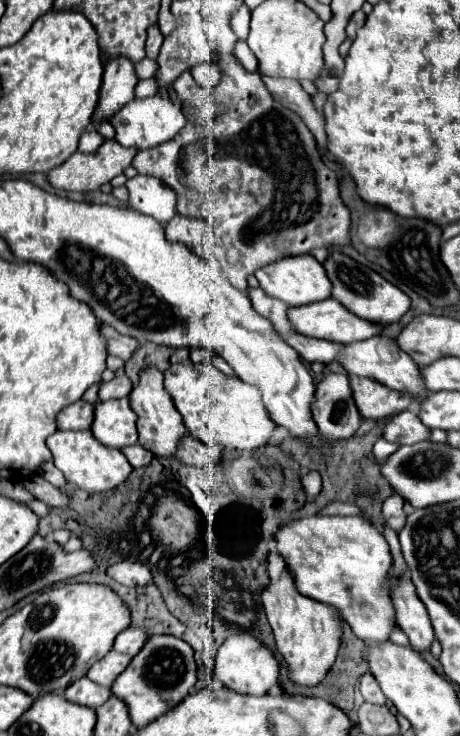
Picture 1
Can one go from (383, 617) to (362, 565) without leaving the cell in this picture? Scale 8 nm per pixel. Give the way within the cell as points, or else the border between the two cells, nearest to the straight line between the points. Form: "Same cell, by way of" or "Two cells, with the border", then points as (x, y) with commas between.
Same cell, by way of (366, 592)

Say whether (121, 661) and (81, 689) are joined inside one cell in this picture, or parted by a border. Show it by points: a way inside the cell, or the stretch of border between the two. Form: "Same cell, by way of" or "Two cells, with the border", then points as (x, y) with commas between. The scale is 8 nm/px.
Two cells, with the border (87, 677), (90, 680), (93, 680), (96, 684), (101, 684), (102, 686), (111, 688)

